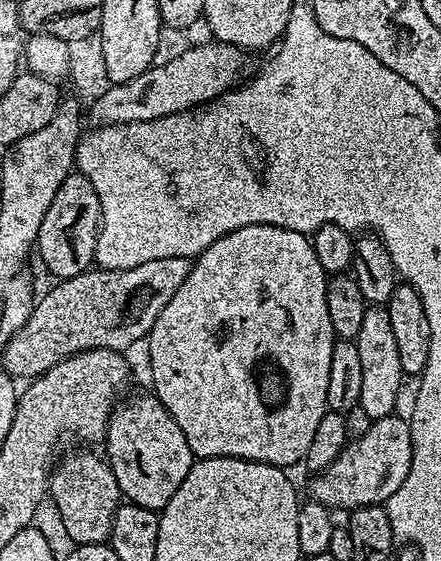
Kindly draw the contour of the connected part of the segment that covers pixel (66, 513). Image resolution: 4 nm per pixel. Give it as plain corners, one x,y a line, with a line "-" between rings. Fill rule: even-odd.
86,449
63,454
60,462
51,470
48,499
54,502
58,519
71,539
71,544
106,543
110,537
110,523
124,496
110,464
82,450

